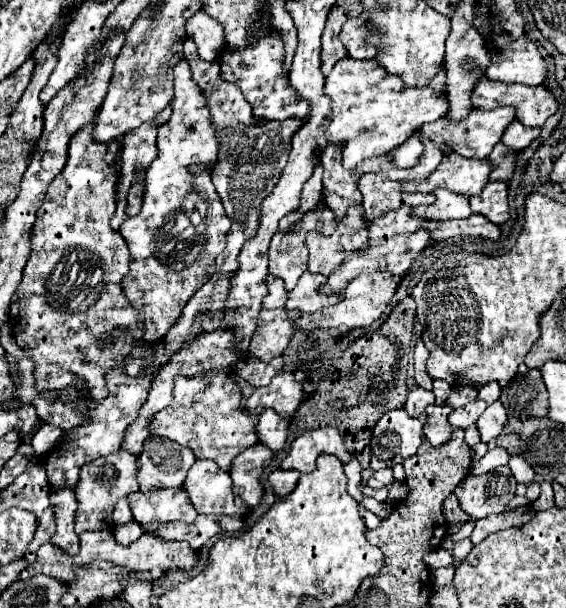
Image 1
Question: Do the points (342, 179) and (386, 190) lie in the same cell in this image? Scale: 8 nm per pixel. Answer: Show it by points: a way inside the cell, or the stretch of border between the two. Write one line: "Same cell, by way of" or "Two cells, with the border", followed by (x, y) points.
Two cells, with the border (362, 205), (362, 196), (357, 188), (359, 178), (366, 173), (378, 173), (380, 170), (385, 171)

